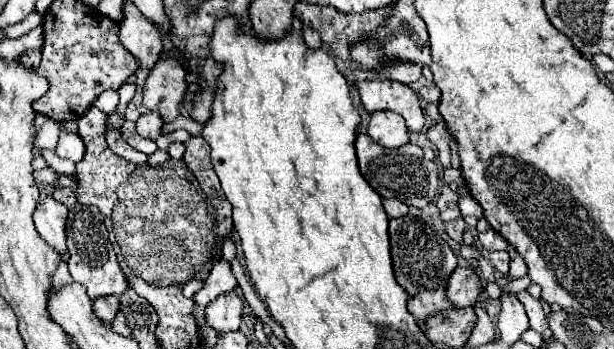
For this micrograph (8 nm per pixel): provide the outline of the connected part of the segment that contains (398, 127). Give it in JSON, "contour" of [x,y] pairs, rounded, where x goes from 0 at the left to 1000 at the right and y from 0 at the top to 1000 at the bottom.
{"contour":[[[614,318],[604,330],[601,364],[598,364],[601,393],[624,415],[624,421],[653,421],[666,404],[666,375],[660,358],[660,341],[640,318]]]}

